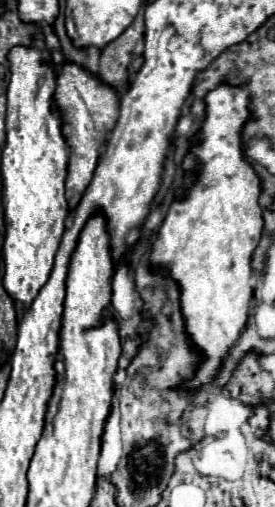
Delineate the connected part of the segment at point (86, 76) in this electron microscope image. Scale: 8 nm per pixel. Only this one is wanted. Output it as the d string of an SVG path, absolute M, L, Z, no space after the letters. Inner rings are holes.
M64 64L60 76L56 78L56 108L62 112L64 120L64 136L70 146L70 162L68 162L68 178L66 178L66 200L70 210L78 206L84 190L88 188L92 174L96 170L98 148L104 144L112 128L118 120L118 98L116 90L96 80L90 72L82 70L76 64Z

